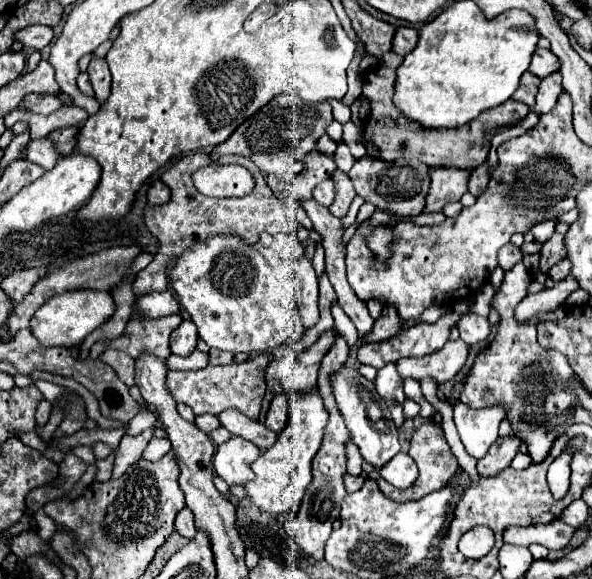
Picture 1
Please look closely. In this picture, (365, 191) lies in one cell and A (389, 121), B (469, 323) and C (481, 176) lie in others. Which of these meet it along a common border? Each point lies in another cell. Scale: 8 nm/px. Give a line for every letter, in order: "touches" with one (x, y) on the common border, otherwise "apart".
A: touches (388, 161)
B: apart
C: apart

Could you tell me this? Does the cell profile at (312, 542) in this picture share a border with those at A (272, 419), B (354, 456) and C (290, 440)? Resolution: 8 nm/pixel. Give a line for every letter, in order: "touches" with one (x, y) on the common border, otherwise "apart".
A: apart
B: touches (345, 454)
C: touches (317, 451)

